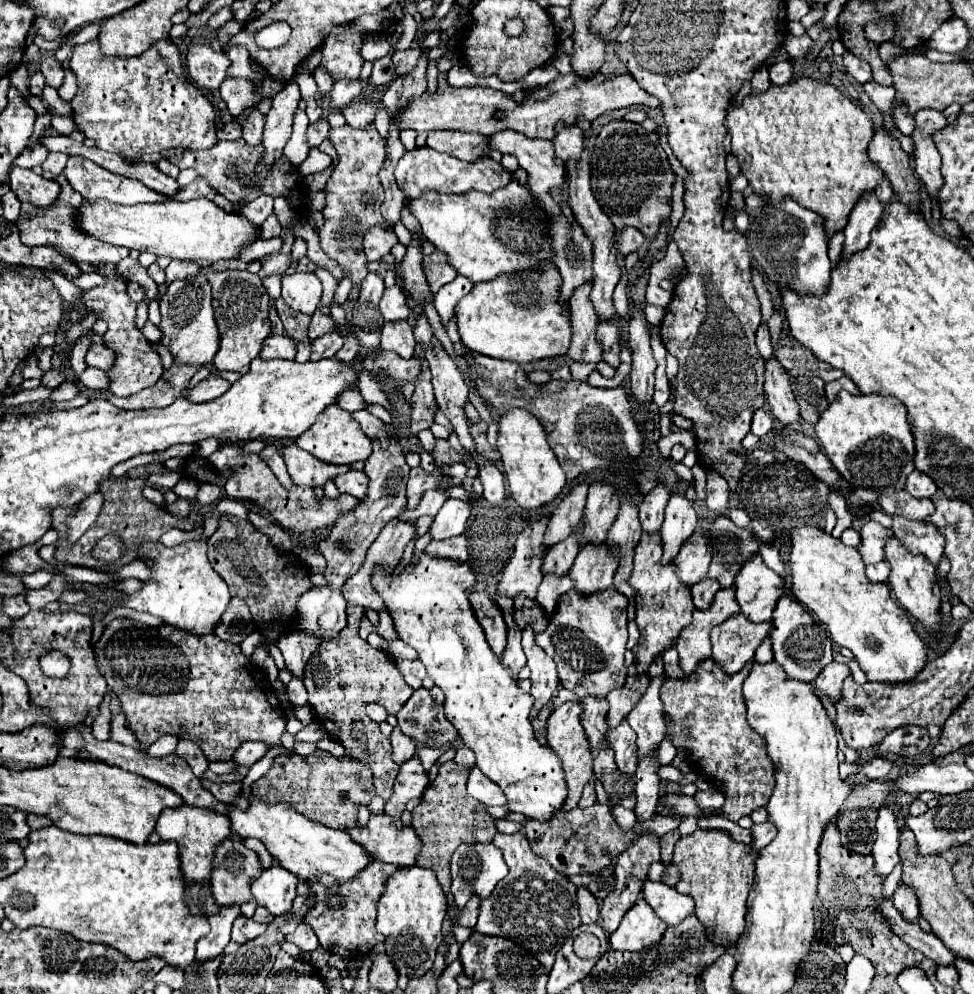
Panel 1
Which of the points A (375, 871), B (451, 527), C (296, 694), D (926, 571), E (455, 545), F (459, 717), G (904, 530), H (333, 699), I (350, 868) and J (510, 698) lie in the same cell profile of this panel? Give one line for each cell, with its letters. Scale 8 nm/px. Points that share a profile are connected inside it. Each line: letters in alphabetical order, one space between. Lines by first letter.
A
B
C
D
E
F J
G
H
I

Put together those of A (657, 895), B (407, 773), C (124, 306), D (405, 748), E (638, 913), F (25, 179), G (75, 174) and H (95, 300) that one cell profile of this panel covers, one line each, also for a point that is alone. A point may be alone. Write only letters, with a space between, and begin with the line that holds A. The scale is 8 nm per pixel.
A
B
C H
D
E
F
G

